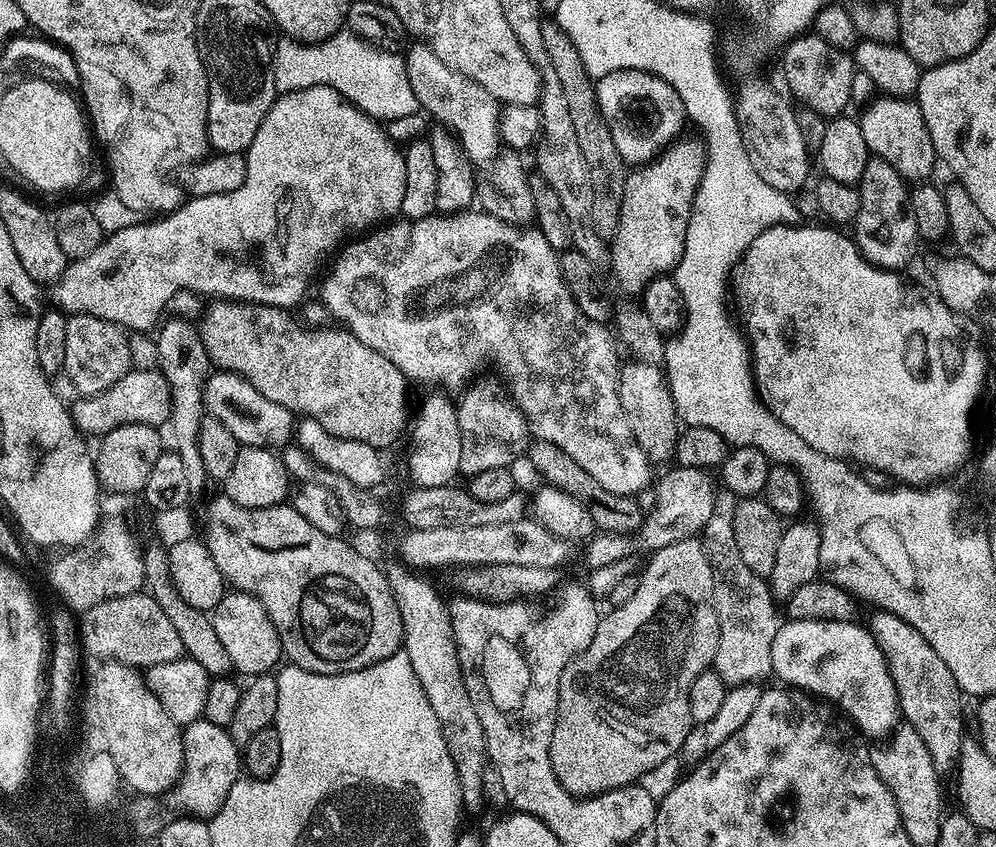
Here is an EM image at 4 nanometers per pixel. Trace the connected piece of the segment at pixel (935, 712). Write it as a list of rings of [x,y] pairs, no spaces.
[[[883,610],[871,613],[871,631],[888,663],[890,678],[894,682],[896,697],[900,703],[901,717],[918,732],[926,750],[930,752],[930,762],[940,774],[951,773],[960,762],[960,747],[966,738],[964,732],[964,712],[960,709],[962,691],[954,682],[954,674],[946,667],[946,662],[938,658],[934,646],[914,630],[902,618]]]

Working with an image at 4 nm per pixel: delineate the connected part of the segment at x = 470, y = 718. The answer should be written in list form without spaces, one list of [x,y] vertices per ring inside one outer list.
[[[404,566],[400,568],[388,568],[386,575],[391,592],[395,596],[395,604],[398,606],[399,616],[402,618],[404,643],[403,651],[410,658],[411,669],[418,678],[419,685],[426,694],[430,708],[442,729],[442,738],[446,741],[446,748],[450,753],[450,760],[454,763],[455,773],[458,774],[459,789],[462,792],[464,812],[478,814],[487,807],[485,798],[485,782],[483,775],[489,767],[488,747],[486,746],[485,731],[482,730],[481,718],[474,708],[472,693],[468,689],[461,670],[461,662],[457,654],[456,642],[453,639],[453,624],[449,616],[449,610],[445,600],[443,601],[435,588],[426,580],[418,577],[415,571]]]

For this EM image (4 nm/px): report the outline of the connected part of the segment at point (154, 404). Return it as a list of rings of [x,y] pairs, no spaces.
[[[137,368],[106,390],[71,401],[70,419],[76,423],[77,433],[88,438],[102,438],[110,430],[118,430],[118,426],[141,424],[159,429],[170,418],[171,409],[170,386],[163,374],[156,368]]]

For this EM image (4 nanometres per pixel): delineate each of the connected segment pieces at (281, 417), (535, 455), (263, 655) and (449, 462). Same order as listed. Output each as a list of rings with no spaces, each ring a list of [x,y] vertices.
[[[215,371],[204,386],[204,405],[207,415],[222,422],[243,447],[284,450],[294,440],[294,414],[284,406],[258,393],[248,380],[232,372]]]
[[[533,439],[526,452],[526,460],[527,456],[529,462],[532,463],[533,470],[544,475],[543,483],[547,487],[562,490],[562,494],[575,498],[578,502],[582,502],[582,506],[586,506],[590,510],[600,532],[632,534],[639,529],[645,512],[639,508],[636,497],[614,494],[610,490],[606,490],[606,486],[601,486],[591,474],[586,474],[586,470],[582,470],[582,466],[578,466],[578,462],[574,462],[574,458],[570,458],[570,454],[566,454],[566,450],[554,446],[554,442]]]
[[[229,591],[222,602],[218,602],[218,606],[212,609],[210,617],[214,631],[223,648],[230,654],[230,662],[237,673],[245,672],[248,678],[263,676],[271,673],[281,663],[280,632],[274,622],[270,622],[270,614],[266,614],[262,602],[258,602],[256,596],[251,596],[249,592]]]
[[[436,395],[440,396],[425,398],[410,428],[412,441],[408,444],[408,476],[417,488],[448,486],[460,476],[462,434],[458,430],[456,404],[444,397],[447,395]]]

